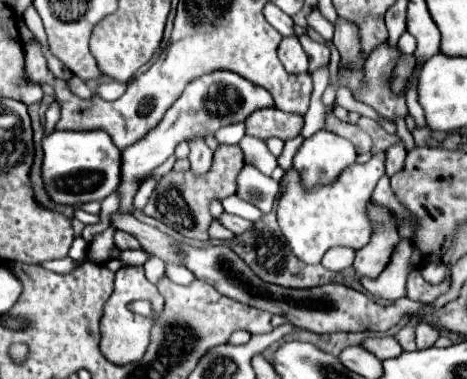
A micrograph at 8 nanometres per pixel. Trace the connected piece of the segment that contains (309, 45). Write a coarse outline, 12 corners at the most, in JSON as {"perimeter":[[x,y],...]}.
{"perimeter":[[302,34],[300,44],[310,58],[310,72],[328,64],[326,42]]}

